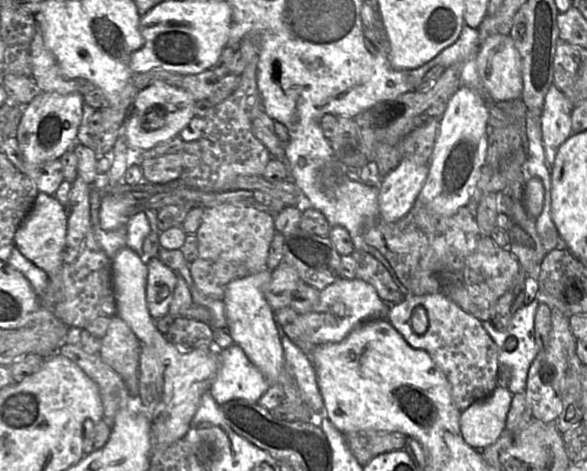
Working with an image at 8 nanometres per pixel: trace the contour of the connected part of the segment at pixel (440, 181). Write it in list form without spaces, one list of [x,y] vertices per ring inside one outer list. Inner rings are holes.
[[[461,85],[439,119],[439,129],[429,171],[418,195],[419,200],[442,216],[451,216],[466,206],[483,166],[489,132],[489,111],[482,94]]]

